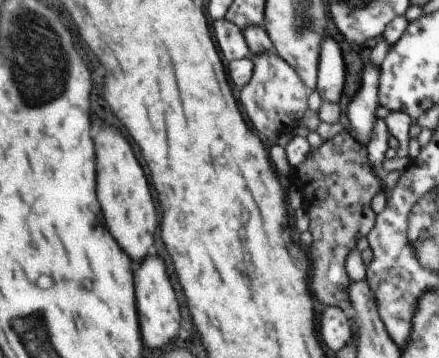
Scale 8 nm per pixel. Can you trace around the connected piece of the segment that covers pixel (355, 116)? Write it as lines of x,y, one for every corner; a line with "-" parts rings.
360,51
364,61
362,61
362,81
360,89
348,103
346,115
350,121
348,133
356,139
360,145
368,145
374,133
374,109
380,105
378,103
378,81
380,81
380,69
374,69
370,65
368,51

